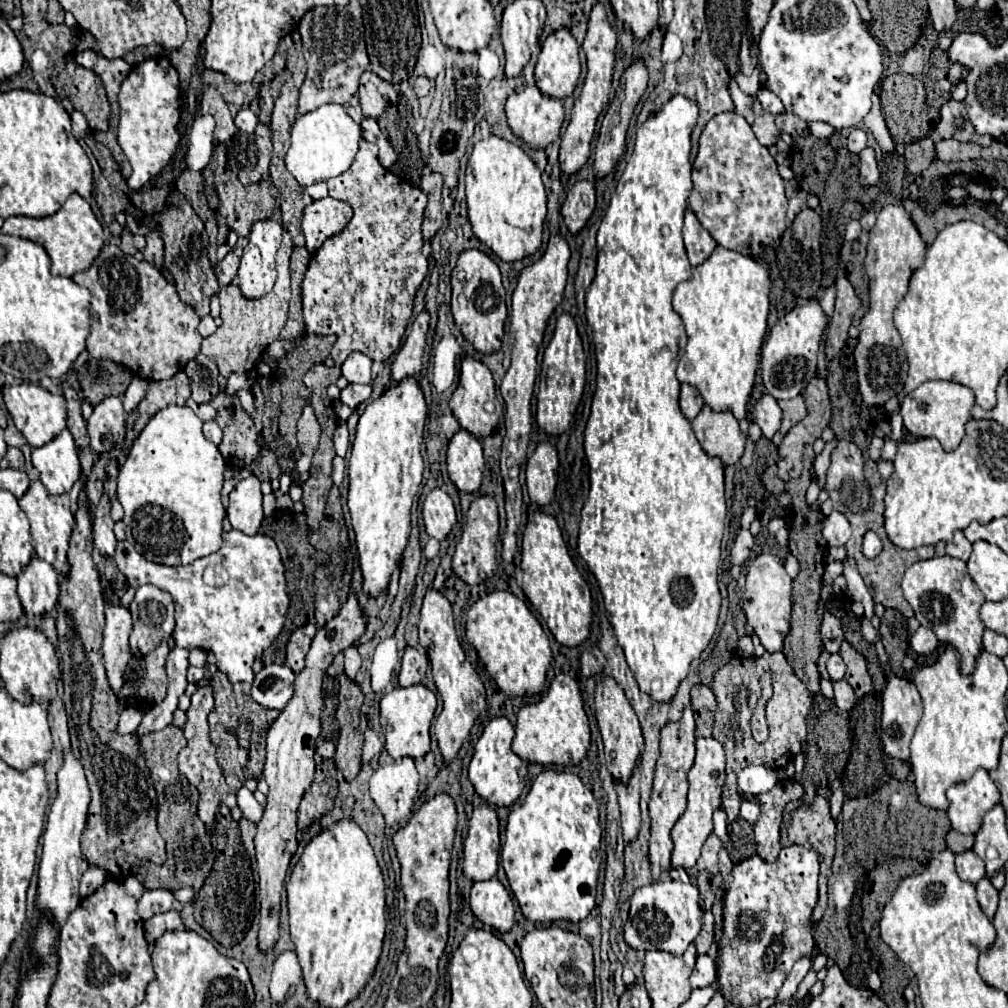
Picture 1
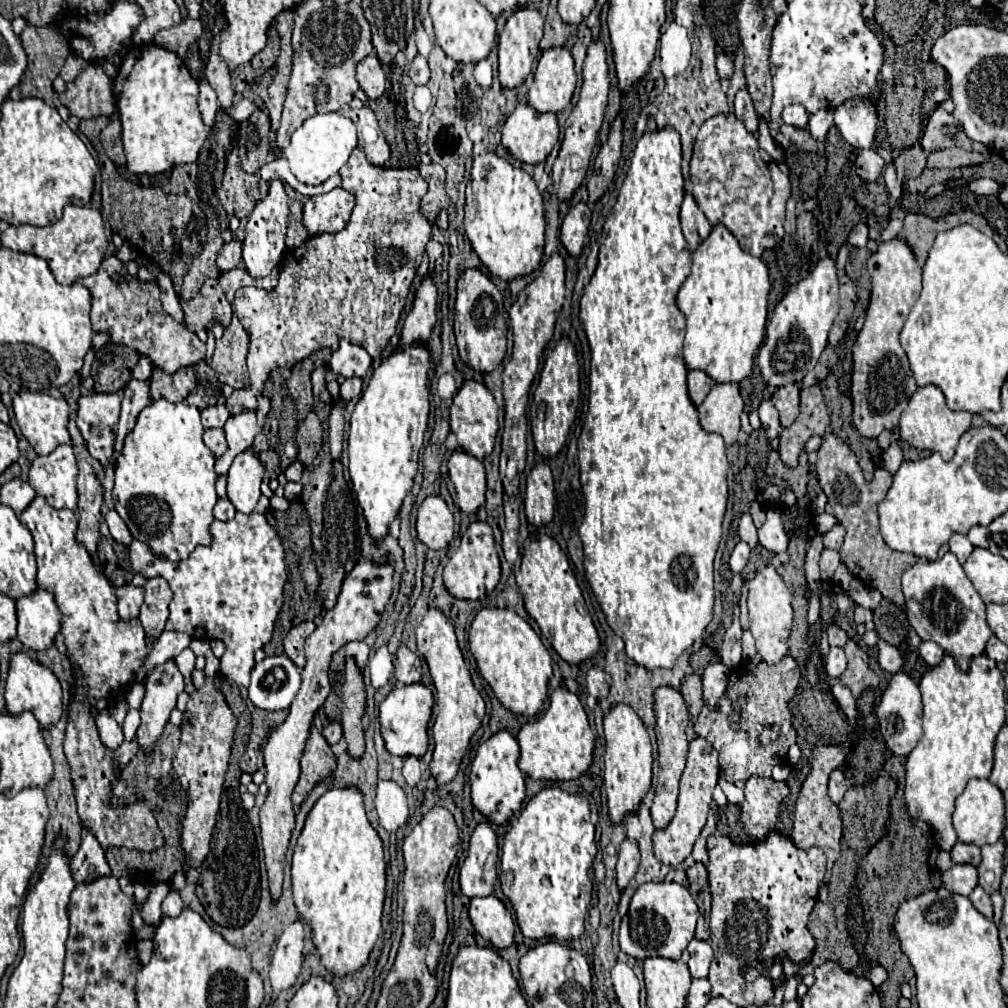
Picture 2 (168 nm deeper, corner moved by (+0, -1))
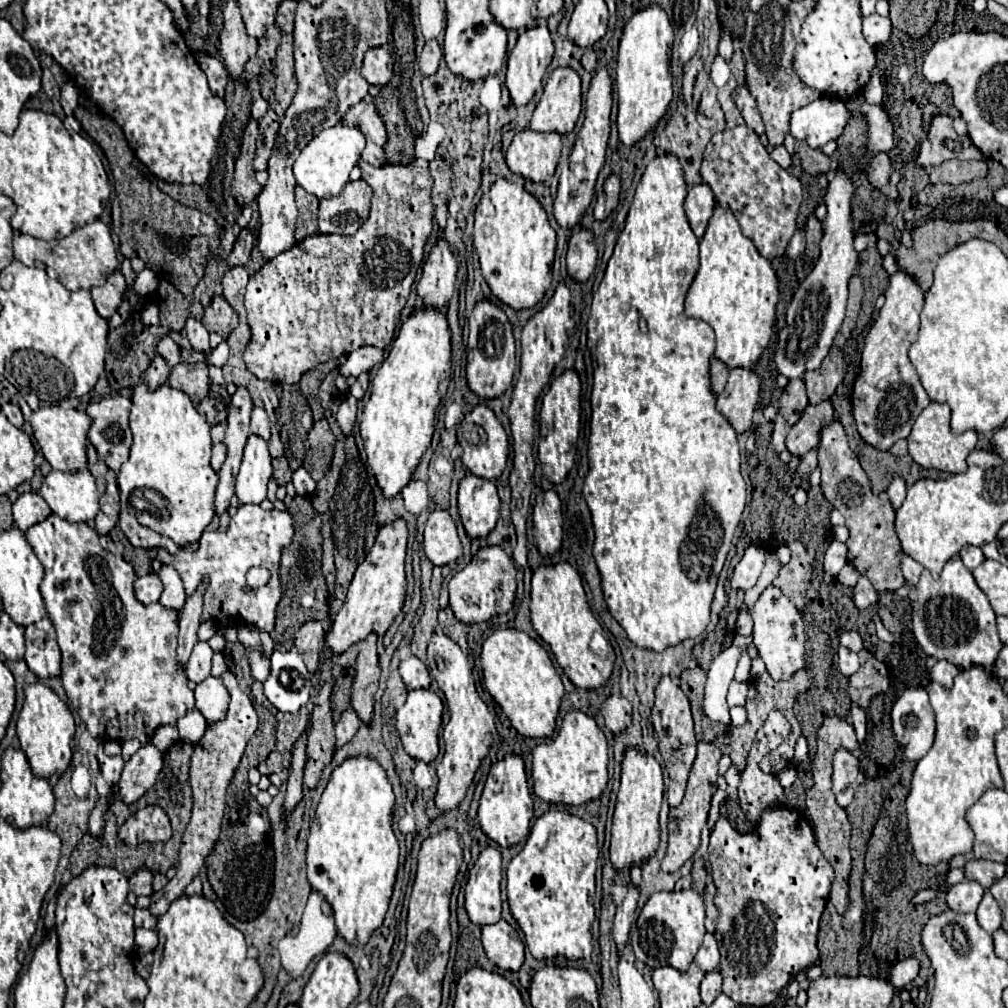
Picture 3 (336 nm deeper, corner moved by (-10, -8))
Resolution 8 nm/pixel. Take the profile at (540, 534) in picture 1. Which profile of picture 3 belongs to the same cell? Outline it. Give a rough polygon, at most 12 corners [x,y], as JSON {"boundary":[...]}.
{"boundary":[[570,563],[531,579],[536,633],[576,687],[608,681],[614,659],[590,651],[604,632]]}

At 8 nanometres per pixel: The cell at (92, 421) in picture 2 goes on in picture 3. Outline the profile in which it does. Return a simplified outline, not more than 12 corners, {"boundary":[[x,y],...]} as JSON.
{"boundary":[[132,401],[90,403],[88,431],[98,457],[118,473],[128,461]]}

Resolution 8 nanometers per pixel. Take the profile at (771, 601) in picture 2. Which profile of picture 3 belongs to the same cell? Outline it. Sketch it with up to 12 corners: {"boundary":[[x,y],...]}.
{"boundary":[[768,585],[752,607],[754,645],[766,671],[790,679],[804,667],[796,605]]}

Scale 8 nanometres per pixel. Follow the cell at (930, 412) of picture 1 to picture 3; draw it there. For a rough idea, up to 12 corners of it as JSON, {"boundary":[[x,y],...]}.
{"boundary":[[932,401],[912,425],[920,467],[966,471],[976,431],[954,433],[950,407]]}

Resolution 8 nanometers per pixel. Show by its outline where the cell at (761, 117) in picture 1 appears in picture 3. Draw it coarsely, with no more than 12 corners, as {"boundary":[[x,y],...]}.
{"boundary":[[746,85],[734,91],[734,101],[746,125],[758,135],[764,123]]}

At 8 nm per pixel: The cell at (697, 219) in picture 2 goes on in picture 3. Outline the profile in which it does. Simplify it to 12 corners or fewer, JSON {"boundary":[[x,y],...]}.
{"boundary":[[690,187],[684,209],[696,239],[714,213],[712,189]]}

